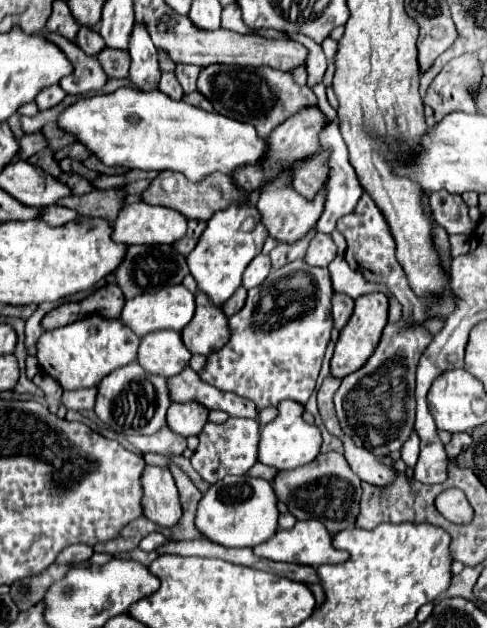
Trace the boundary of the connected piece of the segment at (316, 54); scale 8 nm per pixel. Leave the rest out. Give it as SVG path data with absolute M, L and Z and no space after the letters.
M302 33L289 34L290 39L300 43L305 43L305 47L309 47L309 59L307 59L307 87L315 87L317 83L321 83L323 73L327 69L327 59L325 53L321 49L321 45L313 43L309 37Z

